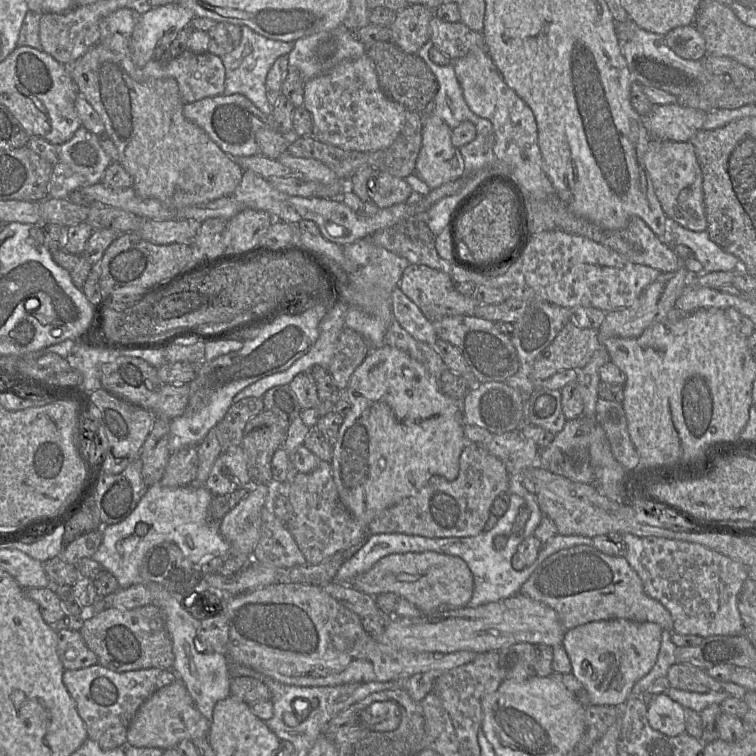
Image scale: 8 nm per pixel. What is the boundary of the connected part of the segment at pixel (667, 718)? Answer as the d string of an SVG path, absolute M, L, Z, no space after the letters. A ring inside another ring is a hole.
M665 693L653 697L648 705L647 719L654 730L669 737L678 736L686 729L684 708Z

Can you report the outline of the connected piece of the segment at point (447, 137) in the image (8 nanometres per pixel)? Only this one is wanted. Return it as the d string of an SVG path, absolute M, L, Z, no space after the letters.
M433 114L424 117L415 173L431 189L463 175L463 156L459 148L453 145L451 134L452 129L441 118Z

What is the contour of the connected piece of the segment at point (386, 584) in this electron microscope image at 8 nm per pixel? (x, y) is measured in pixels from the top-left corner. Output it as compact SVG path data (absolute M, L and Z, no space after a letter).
M427 551L383 557L367 572L355 577L349 586L374 598L385 593L396 594L415 605L423 615L434 615L442 610L467 607L473 595L474 578L460 557Z

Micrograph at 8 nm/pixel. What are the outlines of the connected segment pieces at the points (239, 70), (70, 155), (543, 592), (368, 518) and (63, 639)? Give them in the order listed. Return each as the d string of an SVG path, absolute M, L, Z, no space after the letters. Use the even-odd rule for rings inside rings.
M241 26L241 30L240 44L230 53L220 57L225 69L225 89L222 95L242 94L263 113L271 115L273 106L266 96L266 77L275 60L281 56L287 56L294 43L266 38L248 26Z
M81 126L67 142L58 147L59 161L67 164L75 173L84 177L85 185L101 182L107 167L112 159L101 147L98 135Z
M576 545L547 557L522 585L519 594L554 609L566 631L593 621L628 619L653 622L673 631L670 612L644 590L625 557L606 555L593 546Z
M388 345L371 350L364 361L355 369L345 389L351 409L344 417L340 426L336 443L333 445L332 459L330 461L332 477L336 484L341 502L366 527L383 510L401 502L405 498L415 495L435 475L453 481L459 474L459 459L461 452L467 445L464 435L464 420L461 411L461 401L444 395L438 388L435 378L418 361L411 358L406 352Z
M79 631L57 632L57 654L65 670L77 670L98 663L97 656L87 647Z

